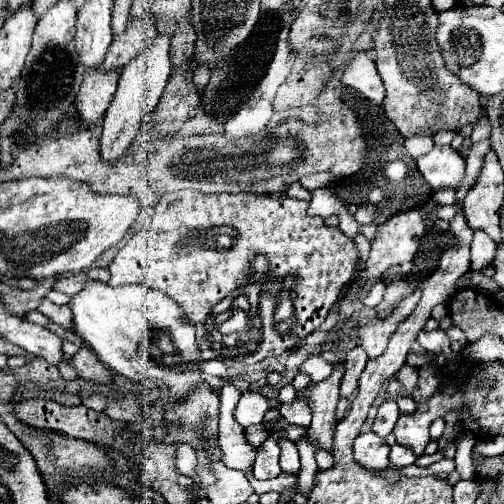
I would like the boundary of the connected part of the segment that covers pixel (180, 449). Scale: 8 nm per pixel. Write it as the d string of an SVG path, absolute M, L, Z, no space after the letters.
M177 446L177 458L175 458L175 464L177 464L177 468L185 474L185 476L189 476L189 478L197 478L197 474L195 474L195 466L197 466L197 454L195 454L195 450L191 448L191 446Z

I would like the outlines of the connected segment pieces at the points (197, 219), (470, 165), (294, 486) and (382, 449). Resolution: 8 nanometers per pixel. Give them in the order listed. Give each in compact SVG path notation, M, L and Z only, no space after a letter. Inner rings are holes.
M179 190L173 194L165 194L155 206L155 218L151 220L149 228L137 230L117 252L115 260L109 266L111 272L109 284L111 286L143 284L175 300L175 304L179 304L185 310L187 320L197 328L197 344L201 350L201 360L215 360L215 356L225 356L223 358L225 362L237 362L237 356L255 350L259 340L261 340L259 362L265 360L267 356L279 356L285 350L297 348L307 334L311 334L315 328L323 324L327 312L339 300L341 288L345 288L353 280L353 274L359 264L357 244L351 238L347 238L339 228L325 226L323 218L307 216L307 208L309 208L307 200L297 200L289 196L277 198L277 196L257 196L257 194L203 194L195 190ZM251 278L255 278L255 282L261 286L259 308L255 308L255 316L251 316L251 330L249 326L245 326L245 318L243 326L239 328L231 328L233 318L225 322L227 328L223 324L217 324L217 316L211 312L211 308L217 302L221 302L221 298L227 298L237 288L249 284ZM279 294L291 294L289 298L295 308L293 322L281 322L281 324L275 322L275 310L281 302Z
M483 140L483 142L479 142L479 144L475 144L475 146L471 146L471 150L469 150L469 156L467 156L467 160L465 160L465 164L467 164L467 172L465 172L465 182L463 182L463 186L457 190L457 194L455 194L455 200L461 204L463 200L465 200L465 196L467 196L467 192L473 188L473 184L477 182L477 178L479 178L479 172L481 172L481 164L483 164L483 158L485 158L485 154L491 150L491 146L489 146L489 140Z
M251 472L247 474L251 486L255 488L257 494L265 494L265 492L283 492L283 490L293 490L293 492L299 492L299 478L295 474L281 474L279 478L275 480L269 480L269 482L261 482L257 480Z
M365 432L357 436L355 444L357 464L373 470L383 470L389 466L389 444L385 438L379 438L375 432Z

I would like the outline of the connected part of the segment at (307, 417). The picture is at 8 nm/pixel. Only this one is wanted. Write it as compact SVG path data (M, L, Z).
M305 396L303 398L295 398L291 404L281 404L279 412L291 424L305 426L305 428L311 424L311 408L309 408Z

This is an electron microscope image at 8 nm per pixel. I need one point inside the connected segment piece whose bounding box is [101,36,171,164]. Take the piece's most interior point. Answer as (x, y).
(141, 84)

